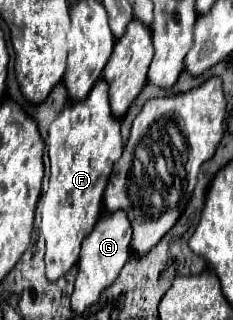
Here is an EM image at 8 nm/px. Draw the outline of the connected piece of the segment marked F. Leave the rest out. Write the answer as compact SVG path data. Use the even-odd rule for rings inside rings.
M100 79L84 101L70 103L52 121L48 133L50 183L42 199L40 231L46 239L46 277L58 281L78 261L82 239L102 215L102 195L114 163L122 157L120 121L110 113L108 85Z

